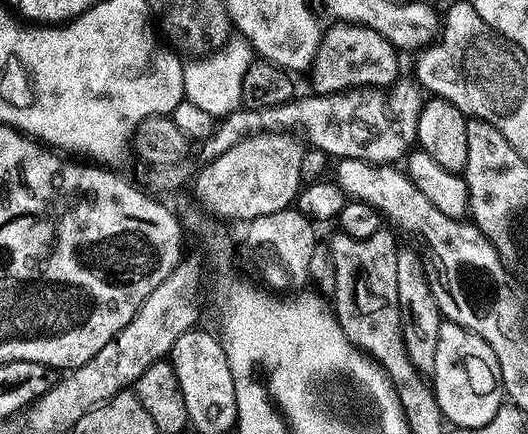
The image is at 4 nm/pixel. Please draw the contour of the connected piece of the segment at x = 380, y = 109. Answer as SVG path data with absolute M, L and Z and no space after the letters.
M400 79L386 92L375 87L360 87L342 93L299 95L275 108L240 107L222 118L210 137L202 142L202 160L219 158L230 147L259 133L290 132L305 133L312 148L339 161L361 161L376 167L400 162L418 140L419 119L425 104L424 90L411 81Z

